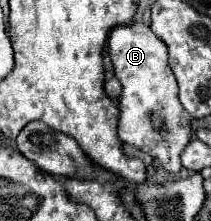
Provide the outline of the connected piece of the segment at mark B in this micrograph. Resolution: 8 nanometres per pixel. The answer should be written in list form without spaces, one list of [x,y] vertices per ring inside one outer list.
[[[143,22],[115,26],[109,34],[109,56],[123,86],[119,110],[119,138],[149,152],[173,176],[181,172],[179,154],[191,138],[191,116],[177,98],[177,82],[167,64],[167,46]]]

